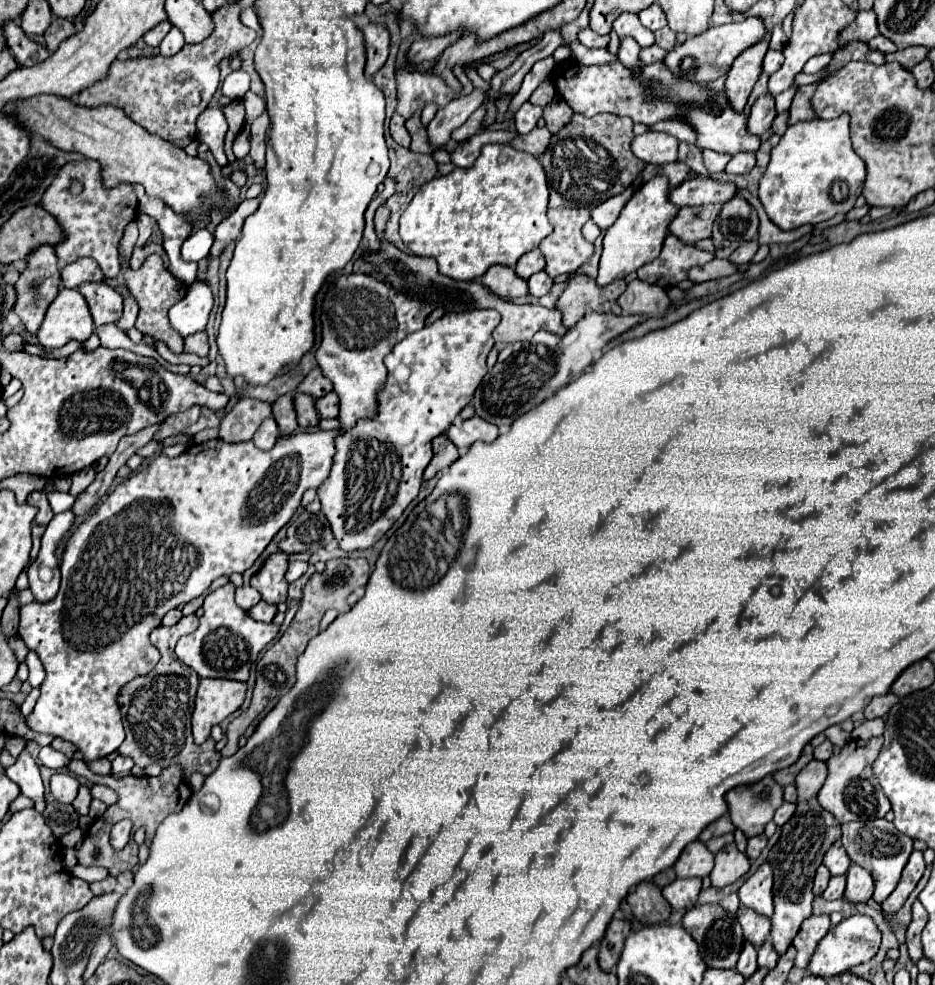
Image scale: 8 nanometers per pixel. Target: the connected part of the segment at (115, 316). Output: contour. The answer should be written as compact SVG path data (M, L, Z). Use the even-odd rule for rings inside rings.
M102 281L102 283L84 283L78 287L78 291L84 295L96 327L116 323L120 319L122 295L116 289L112 289Z

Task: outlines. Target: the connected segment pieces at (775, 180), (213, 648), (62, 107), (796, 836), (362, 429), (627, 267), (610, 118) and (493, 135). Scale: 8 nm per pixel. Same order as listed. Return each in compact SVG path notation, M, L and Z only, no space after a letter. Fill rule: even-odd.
M840 115L832 121L800 121L790 125L782 135L780 143L772 149L772 157L758 187L758 199L774 225L780 229L796 229L802 225L814 225L826 219L832 219L838 213L848 213L854 207L856 197L862 193L862 183L866 177L864 161L854 153L850 143L850 117Z
M228 583L204 599L204 615L200 617L200 627L178 641L176 657L192 667L200 677L212 679L234 679L248 681L252 663L258 653L278 635L280 627L274 623L254 621L244 609L234 603L234 585Z
M36 95L32 99L8 103L4 113L14 117L16 123L30 133L30 137L40 135L60 151L76 151L86 159L98 161L106 189L120 183L140 183L148 195L160 197L176 213L190 213L196 217L200 217L204 209L212 209L216 203L222 203L222 209L226 211L230 209L230 199L216 191L206 161L190 157L184 149L144 131L114 105L82 107L64 97Z
M810 761L796 777L798 789L798 803L796 813L782 825L782 833L778 843L768 853L768 863L772 863L774 871L774 913L772 913L772 945L778 955L782 955L796 937L804 919L812 915L812 875L822 863L824 853L832 847L834 841L842 837L840 823L836 823L834 815L824 811L818 805L818 791L826 779L826 763L824 761Z
M496 309L450 313L426 325L424 329L406 335L384 357L388 379L376 395L376 415L360 419L352 429L336 437L332 471L318 487L322 513L330 521L332 533L342 551L350 553L372 547L418 495L422 473L432 459L432 439L454 425L456 415L470 403L480 379L486 375L486 357L494 345L492 331L498 323L500 313Z
M658 175L650 181L646 181L632 195L632 199L624 205L616 223L606 229L602 257L600 257L600 265L598 265L598 277L596 277L596 283L600 287L604 287L616 279L624 279L628 273L636 271L638 267L642 267L658 257L662 243L668 235L668 225L674 221L676 213L680 211L674 203L668 201L668 191L670 191L670 185L664 175Z
M574 113L568 125L564 125L556 135L552 135L548 151L544 151L538 161L542 163L550 189L550 207L596 207L606 199L622 193L644 169L644 161L636 159L630 151L634 139L634 121L616 115L596 115L584 117Z
M484 129L476 135L472 135L470 139L462 141L452 153L450 153L450 161L456 165L456 167L470 167L478 153L480 153L480 147L486 145L486 143L508 143L512 141L512 137L516 137L518 133L510 133L510 131L492 131L492 129Z

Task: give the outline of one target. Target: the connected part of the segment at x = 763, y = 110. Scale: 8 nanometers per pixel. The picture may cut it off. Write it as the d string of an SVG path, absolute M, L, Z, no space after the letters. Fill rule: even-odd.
M770 93L766 95L760 95L754 105L752 105L752 111L750 111L750 117L748 117L748 131L752 131L752 135L762 135L770 129L772 121L776 117L776 101Z

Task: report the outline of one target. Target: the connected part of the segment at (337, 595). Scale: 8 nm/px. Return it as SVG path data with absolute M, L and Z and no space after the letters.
M344 557L344 559L332 559L326 563L326 571L324 573L314 573L312 579L306 583L304 587L304 597L300 603L300 609L294 617L294 621L290 623L290 627L286 629L286 633L272 645L268 647L268 651L260 657L260 661L256 663L256 687L254 687L254 695L252 695L252 703L250 707L240 713L226 729L226 737L228 743L226 747L220 751L222 757L234 755L238 751L238 739L244 735L244 731L250 727L250 723L264 711L264 707L272 701L272 699L280 699L282 695L286 695L292 685L296 683L296 657L306 649L308 641L320 631L320 619L328 609L338 609L338 611L346 611L348 609L348 595L356 589L356 587L364 587L370 579L370 569L368 569L368 561L362 557Z

